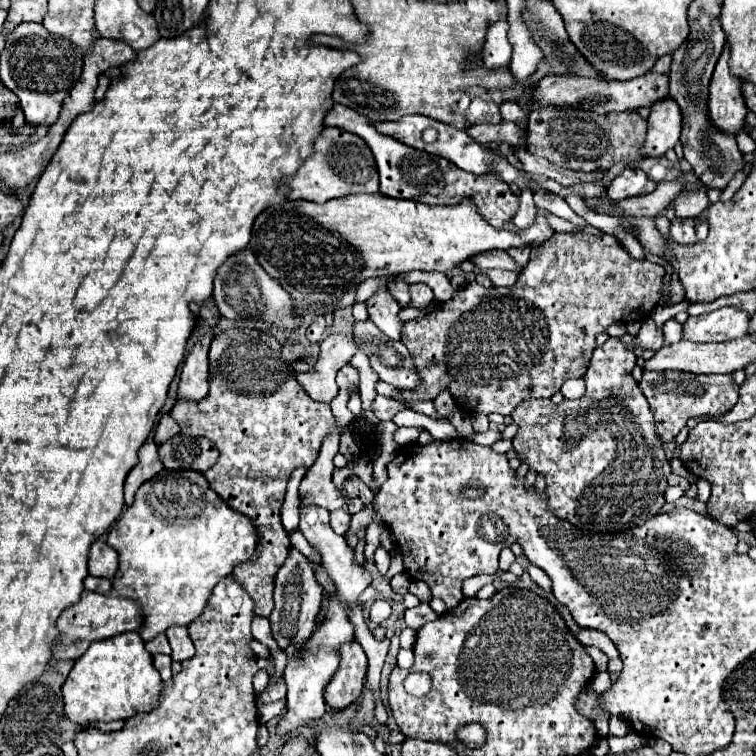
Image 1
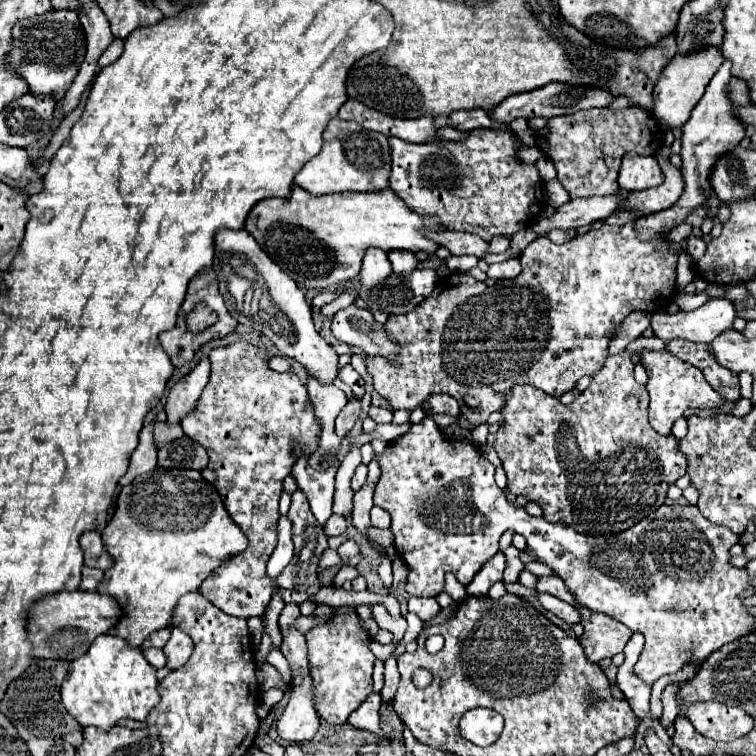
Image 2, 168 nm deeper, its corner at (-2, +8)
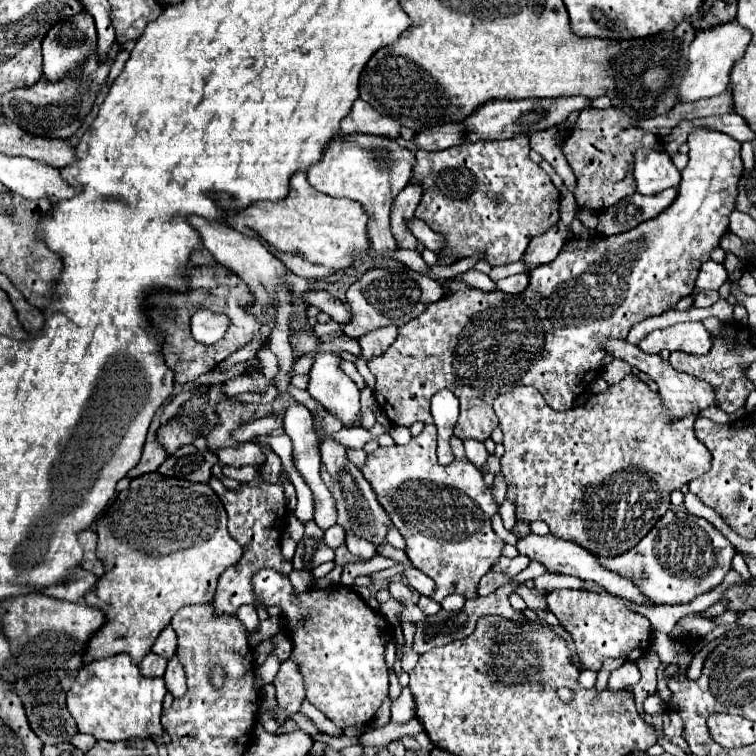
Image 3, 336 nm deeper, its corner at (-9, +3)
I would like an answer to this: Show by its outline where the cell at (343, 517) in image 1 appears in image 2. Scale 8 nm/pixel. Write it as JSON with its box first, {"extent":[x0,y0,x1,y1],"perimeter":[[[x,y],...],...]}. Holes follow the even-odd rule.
{"extent":[323,514,347,536],"perimeter":[[[331,514],[331,518],[327,520],[327,526],[323,528],[327,536],[339,536],[343,534],[347,528],[347,520],[345,516],[339,516],[339,514]]]}

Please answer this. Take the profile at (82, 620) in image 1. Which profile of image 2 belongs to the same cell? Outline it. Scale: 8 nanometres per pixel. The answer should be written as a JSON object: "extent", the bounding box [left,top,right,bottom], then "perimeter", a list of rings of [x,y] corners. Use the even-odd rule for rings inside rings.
{"extent":[29,592,123,660],"perimeter":[[[59,592],[39,600],[29,614],[29,640],[35,646],[33,656],[37,658],[61,658],[61,660],[75,660],[83,656],[93,640],[99,634],[109,632],[117,626],[123,610],[119,602],[109,594],[99,592]]]}

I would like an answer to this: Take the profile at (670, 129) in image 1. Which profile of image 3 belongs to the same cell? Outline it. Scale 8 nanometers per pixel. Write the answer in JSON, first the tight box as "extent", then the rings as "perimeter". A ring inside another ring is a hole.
{"extent":[678,21,750,101],"perimeter":[[[728,21],[718,27],[706,29],[704,33],[696,33],[696,39],[690,45],[690,55],[688,55],[688,69],[684,73],[684,79],[678,87],[678,99],[680,101],[698,101],[704,97],[714,97],[722,93],[728,87],[730,79],[730,69],[738,59],[742,59],[748,43],[750,43],[750,31],[738,21]]]}

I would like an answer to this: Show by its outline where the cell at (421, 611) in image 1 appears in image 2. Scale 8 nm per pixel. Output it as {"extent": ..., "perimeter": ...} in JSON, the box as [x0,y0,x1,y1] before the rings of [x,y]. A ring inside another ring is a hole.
{"extent":[409,596,441,622],"perimeter":[[[411,596],[409,598],[409,612],[417,614],[423,622],[427,622],[433,616],[437,616],[441,612],[441,608],[439,608],[435,598],[423,598],[423,596],[417,598],[417,596]]]}

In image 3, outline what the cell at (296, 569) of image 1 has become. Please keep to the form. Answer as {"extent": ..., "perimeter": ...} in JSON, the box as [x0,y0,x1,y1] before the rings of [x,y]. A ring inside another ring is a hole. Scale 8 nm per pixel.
{"extent":[270,659,306,725],"perimeter":[[[292,659],[282,663],[274,679],[274,687],[276,687],[278,705],[276,709],[270,709],[270,715],[278,725],[282,725],[294,713],[298,713],[300,703],[306,699],[306,687],[302,683],[302,673],[298,671],[298,665]]]}

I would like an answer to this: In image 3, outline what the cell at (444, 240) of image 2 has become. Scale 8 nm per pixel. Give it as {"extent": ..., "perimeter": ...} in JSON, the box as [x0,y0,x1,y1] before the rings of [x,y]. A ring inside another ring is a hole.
{"extent":[406,219,444,253],"perimeter":[[[410,219],[410,221],[406,221],[406,225],[408,225],[410,233],[412,233],[424,247],[432,249],[434,253],[444,247],[444,239],[442,239],[438,233],[434,233],[434,231],[432,231],[426,223],[422,223],[420,219]]]}

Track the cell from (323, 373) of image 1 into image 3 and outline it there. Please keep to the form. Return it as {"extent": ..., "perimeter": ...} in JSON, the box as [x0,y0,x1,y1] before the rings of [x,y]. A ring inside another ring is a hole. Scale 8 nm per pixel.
{"extent":[318,407,392,547],"perimeter":[[[320,407],[320,413],[318,413],[318,419],[320,419],[322,427],[324,427],[324,431],[322,431],[322,449],[320,449],[320,455],[322,455],[320,473],[322,473],[322,481],[326,483],[326,487],[330,487],[330,493],[334,497],[336,511],[338,511],[338,525],[344,527],[344,531],[352,531],[356,537],[362,537],[362,539],[370,541],[374,547],[384,545],[386,543],[386,533],[392,527],[392,521],[386,515],[386,511],[382,511],[370,483],[366,483],[360,469],[352,461],[348,461],[346,447],[338,445],[330,437],[338,429],[342,429],[342,423],[338,423],[338,419],[334,419],[322,407]]]}

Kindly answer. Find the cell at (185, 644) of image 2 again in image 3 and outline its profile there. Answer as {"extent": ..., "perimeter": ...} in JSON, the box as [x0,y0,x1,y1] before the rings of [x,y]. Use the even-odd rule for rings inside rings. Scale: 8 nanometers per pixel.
{"extent":[164,657,186,697],"perimeter":[[[178,657],[168,661],[168,669],[164,673],[164,683],[166,683],[166,689],[174,697],[182,697],[186,693],[186,677],[184,677],[184,671],[182,671]]]}

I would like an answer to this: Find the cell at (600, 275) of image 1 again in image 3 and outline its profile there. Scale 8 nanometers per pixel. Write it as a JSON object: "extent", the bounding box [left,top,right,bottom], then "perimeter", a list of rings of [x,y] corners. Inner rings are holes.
{"extent":[368,129,742,441],"perimeter":[[[698,129],[698,131],[692,131],[688,135],[688,147],[690,147],[690,159],[688,159],[688,165],[682,169],[682,181],[678,185],[678,195],[674,199],[674,203],[664,209],[660,215],[656,215],[654,219],[650,221],[644,221],[640,223],[638,227],[630,229],[630,231],[624,231],[624,233],[618,233],[618,235],[612,235],[612,237],[604,237],[604,235],[592,235],[590,239],[578,239],[578,237],[572,237],[560,251],[560,255],[552,261],[552,263],[546,263],[538,269],[534,269],[530,273],[530,285],[528,289],[522,293],[522,295],[506,295],[502,291],[492,291],[492,293],[484,293],[480,289],[464,289],[464,291],[456,291],[456,293],[450,293],[450,295],[444,295],[438,303],[430,303],[430,307],[426,307],[426,311],[400,327],[400,333],[398,333],[398,339],[378,357],[370,359],[368,367],[370,371],[374,373],[376,377],[376,387],[374,387],[374,395],[376,395],[376,401],[378,401],[378,407],[388,415],[390,423],[392,425],[404,425],[404,427],[410,427],[414,421],[422,421],[422,423],[432,423],[432,415],[430,415],[430,399],[434,393],[438,393],[440,389],[450,389],[454,391],[454,395],[458,397],[460,401],[460,417],[458,417],[458,425],[456,425],[456,431],[454,431],[454,437],[466,441],[466,439],[476,439],[476,441],[486,441],[490,437],[490,433],[498,427],[498,419],[496,419],[496,413],[492,411],[492,401],[496,395],[500,395],[502,391],[508,391],[508,389],[514,389],[518,385],[532,385],[534,389],[538,389],[542,393],[542,397],[546,399],[546,403],[554,409],[554,411],[568,411],[574,407],[574,401],[576,397],[580,397],[582,393],[588,391],[590,383],[602,375],[602,359],[604,359],[604,351],[600,349],[600,341],[606,339],[606,337],[614,337],[614,339],[626,339],[628,331],[652,317],[652,315],[660,315],[664,313],[672,303],[680,301],[682,297],[690,295],[692,293],[692,287],[694,287],[694,281],[696,281],[696,275],[702,267],[702,263],[706,263],[712,255],[712,249],[716,249],[720,245],[720,239],[722,235],[728,231],[728,223],[730,223],[730,213],[736,209],[736,197],[738,197],[738,181],[740,181],[740,173],[742,173],[742,161],[740,161],[740,143],[736,139],[730,139],[728,135],[722,135],[722,133],[714,133],[710,129]]]}

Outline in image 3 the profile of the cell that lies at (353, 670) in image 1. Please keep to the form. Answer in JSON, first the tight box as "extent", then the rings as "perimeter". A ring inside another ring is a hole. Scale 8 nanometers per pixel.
{"extent":[252,567,392,729],"perimeter":[[[264,567],[258,573],[254,573],[252,587],[262,605],[276,605],[282,609],[280,613],[282,629],[292,639],[290,659],[294,659],[298,663],[298,669],[302,671],[306,683],[306,699],[342,729],[352,725],[358,727],[370,725],[382,701],[388,697],[388,669],[384,663],[384,649],[392,641],[392,633],[380,629],[380,627],[392,627],[388,619],[378,611],[374,613],[352,587],[346,587],[342,583],[328,585],[324,589],[308,589],[304,593],[296,593],[288,575]],[[336,627],[348,627],[348,629],[336,635]]]}

